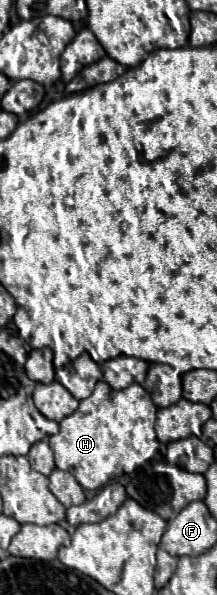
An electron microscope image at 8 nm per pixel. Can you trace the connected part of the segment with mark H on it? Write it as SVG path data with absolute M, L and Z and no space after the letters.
M98 381L94 393L82 399L78 409L60 421L60 433L50 437L56 467L68 471L84 489L100 489L122 473L132 473L158 453L158 439L154 433L156 405L148 391L132 383L116 391L108 383Z

